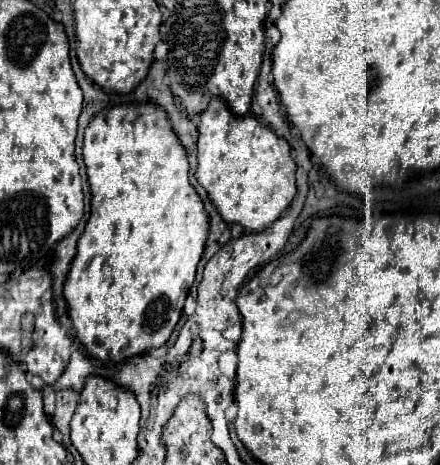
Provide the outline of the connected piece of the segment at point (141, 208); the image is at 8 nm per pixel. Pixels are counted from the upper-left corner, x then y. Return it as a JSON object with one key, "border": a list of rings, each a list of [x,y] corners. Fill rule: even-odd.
{"border":[[[155,102],[117,104],[101,110],[85,128],[83,160],[91,188],[91,216],[77,240],[77,254],[63,294],[69,304],[73,332],[87,352],[101,360],[121,362],[169,340],[205,250],[209,214],[189,182],[187,150],[177,140],[165,110]]]}

